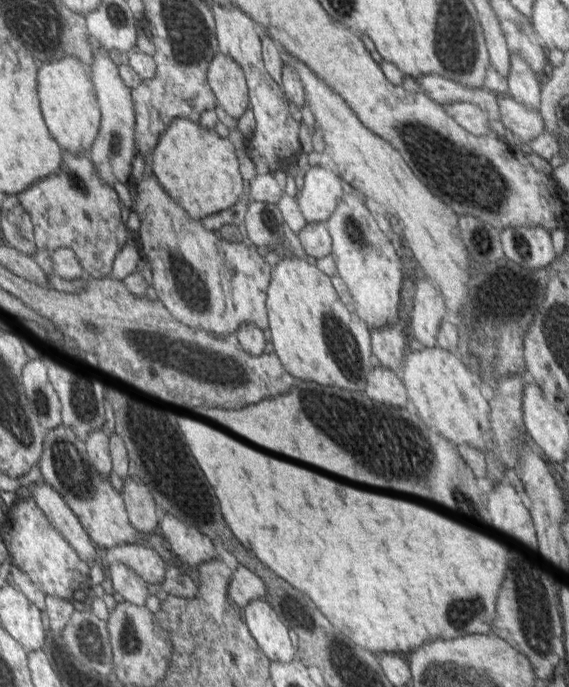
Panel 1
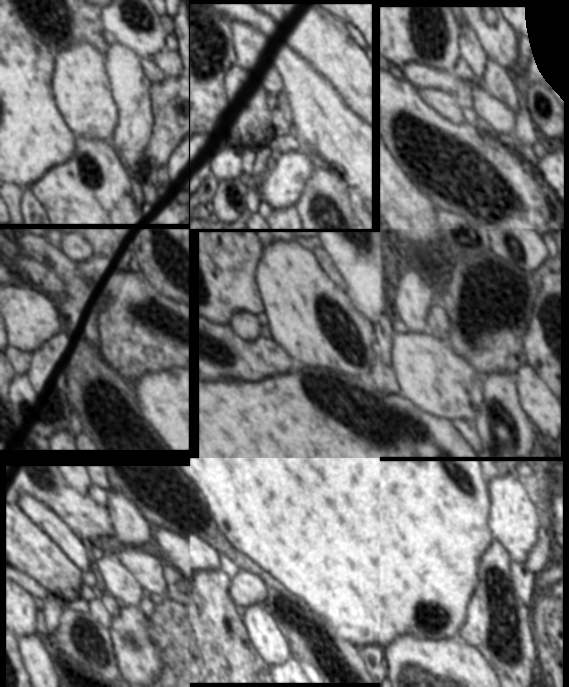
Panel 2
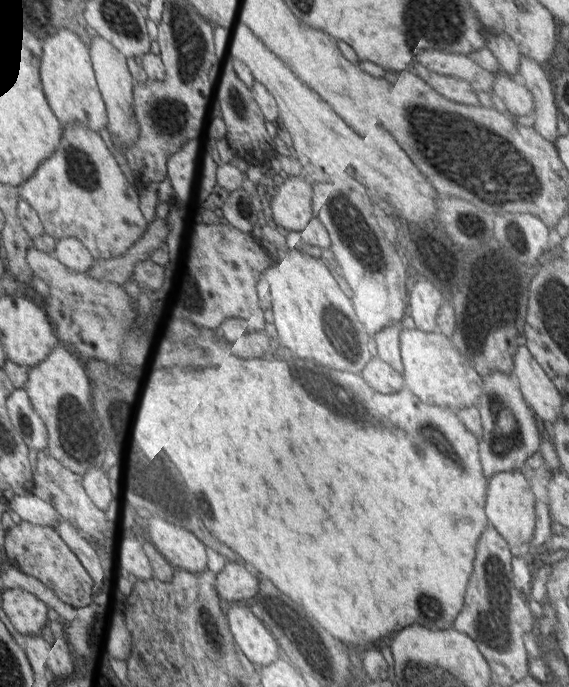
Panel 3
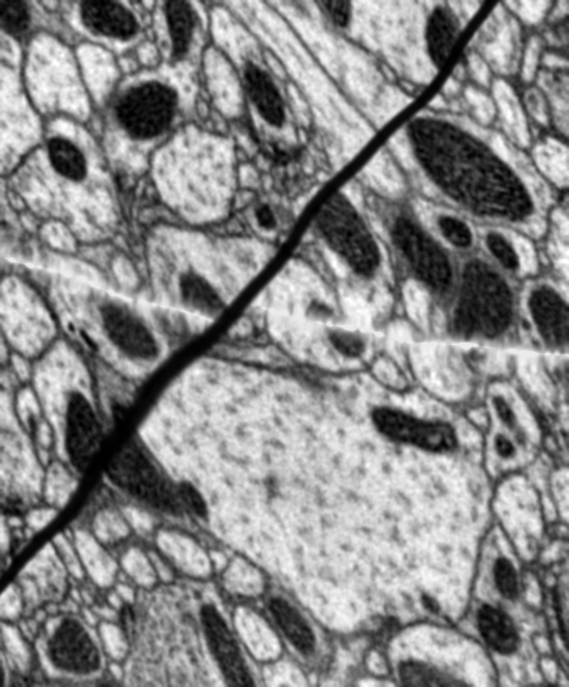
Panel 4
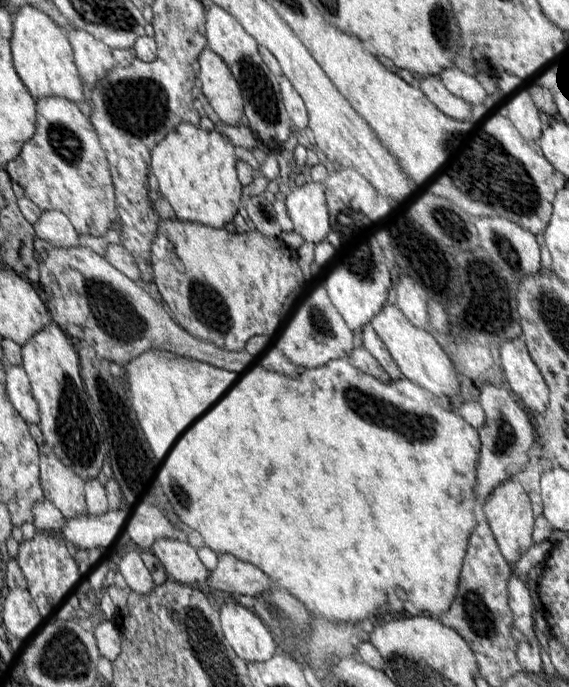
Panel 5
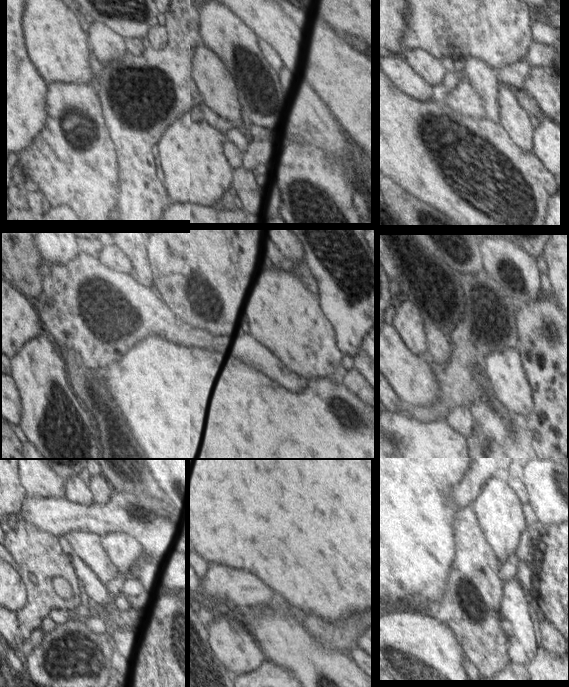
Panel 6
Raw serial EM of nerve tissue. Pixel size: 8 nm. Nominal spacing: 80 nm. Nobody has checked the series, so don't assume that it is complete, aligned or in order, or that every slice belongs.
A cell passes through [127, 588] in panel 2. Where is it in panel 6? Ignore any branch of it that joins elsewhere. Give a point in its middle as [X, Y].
[87, 546]

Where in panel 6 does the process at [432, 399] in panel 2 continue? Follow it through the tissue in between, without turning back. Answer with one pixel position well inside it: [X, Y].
[409, 373]

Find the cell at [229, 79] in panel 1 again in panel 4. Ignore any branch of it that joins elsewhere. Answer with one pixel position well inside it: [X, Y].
[224, 87]

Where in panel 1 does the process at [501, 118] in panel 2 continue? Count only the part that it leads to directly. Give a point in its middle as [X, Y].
[528, 124]

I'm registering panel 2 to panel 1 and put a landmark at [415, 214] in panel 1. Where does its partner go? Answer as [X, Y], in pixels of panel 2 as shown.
[400, 204]

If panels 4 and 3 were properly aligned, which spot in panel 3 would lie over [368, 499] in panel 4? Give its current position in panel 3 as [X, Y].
[360, 496]

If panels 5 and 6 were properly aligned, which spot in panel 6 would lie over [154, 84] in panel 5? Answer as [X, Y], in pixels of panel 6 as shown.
[168, 76]

